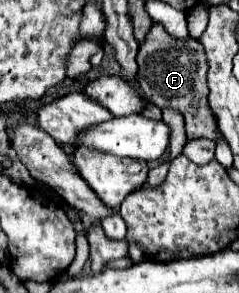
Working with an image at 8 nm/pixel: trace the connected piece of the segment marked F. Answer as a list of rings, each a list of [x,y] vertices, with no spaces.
[[[153,23],[147,37],[139,45],[137,53],[137,65],[139,65],[139,87],[143,93],[143,99],[147,103],[157,105],[159,109],[175,109],[185,117],[185,129],[187,139],[195,137],[207,137],[207,139],[221,139],[221,131],[217,125],[217,117],[207,101],[209,97],[209,85],[207,85],[207,55],[203,49],[203,43],[193,37],[175,39],[173,35],[167,35],[165,27],[161,23]]]

